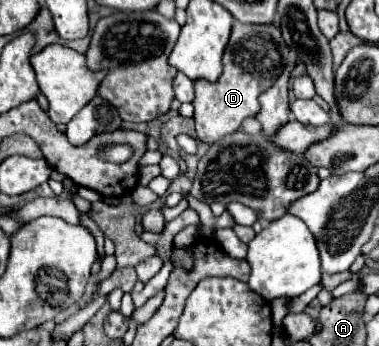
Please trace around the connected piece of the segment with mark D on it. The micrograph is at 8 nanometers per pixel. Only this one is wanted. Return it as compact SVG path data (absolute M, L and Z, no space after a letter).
M234 21L232 35L222 57L224 71L220 79L214 83L206 79L194 81L196 97L192 105L194 105L194 121L196 121L198 139L212 145L224 135L238 131L240 123L246 117L256 115L260 109L258 95L270 89L276 77L282 75L282 69L286 67L286 53L288 53L288 45L282 39L282 31L278 23L252 25L252 23Z

